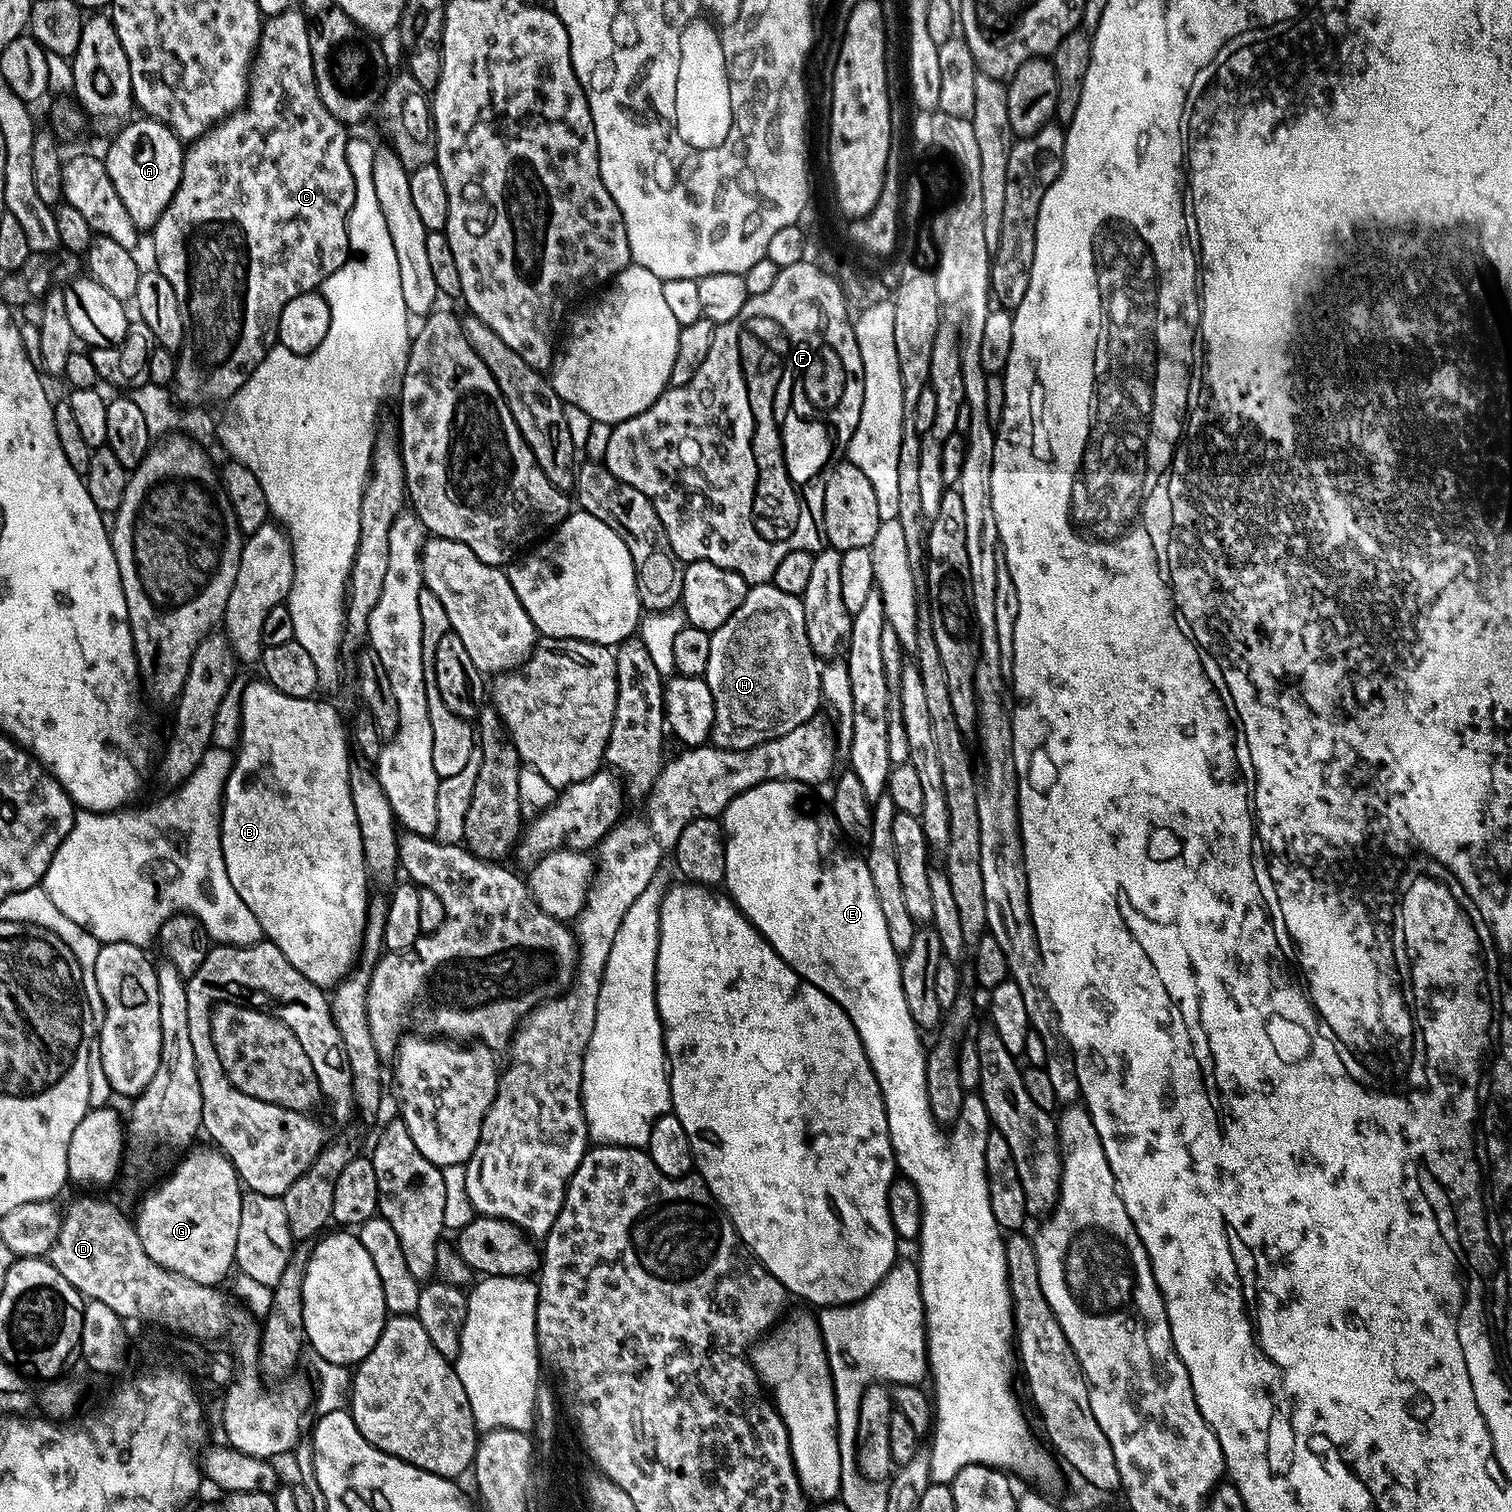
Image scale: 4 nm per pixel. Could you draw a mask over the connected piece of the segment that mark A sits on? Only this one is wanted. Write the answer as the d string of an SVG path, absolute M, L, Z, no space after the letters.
M151 118L129 119L128 123L111 137L108 153L103 153L104 169L118 194L126 214L137 229L148 230L166 210L180 184L180 167L184 165L182 142L162 121Z

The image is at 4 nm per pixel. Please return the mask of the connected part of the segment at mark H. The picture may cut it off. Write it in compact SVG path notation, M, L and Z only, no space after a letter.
M771 582L749 587L742 606L738 606L738 610L734 610L734 614L730 614L730 618L726 618L726 622L722 622L722 626L718 626L718 630L710 633L710 662L706 662L703 677L710 686L710 694L714 698L714 726L710 737L711 743L718 748L729 748L735 752L741 752L747 748L753 748L755 744L778 738L782 734L794 730L794 726L802 726L807 720L813 719L819 713L816 711L822 708L821 667L821 661L818 659L816 651L810 646L810 638L806 634L806 610L803 599L794 594L786 594L786 590L778 590Z

